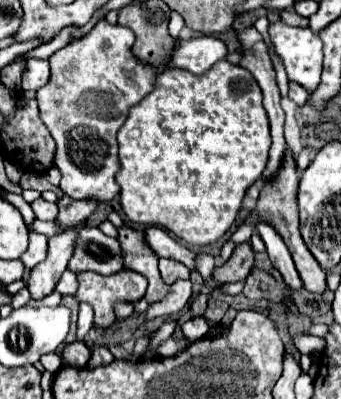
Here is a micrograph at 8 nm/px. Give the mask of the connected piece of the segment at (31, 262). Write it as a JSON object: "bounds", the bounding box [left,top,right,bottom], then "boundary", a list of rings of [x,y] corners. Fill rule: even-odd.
{"bounds":[20,231,48,269],"boundary":[[[29,231],[28,251],[20,257],[24,267],[32,269],[34,265],[42,263],[47,255],[48,238],[45,235]]]}

